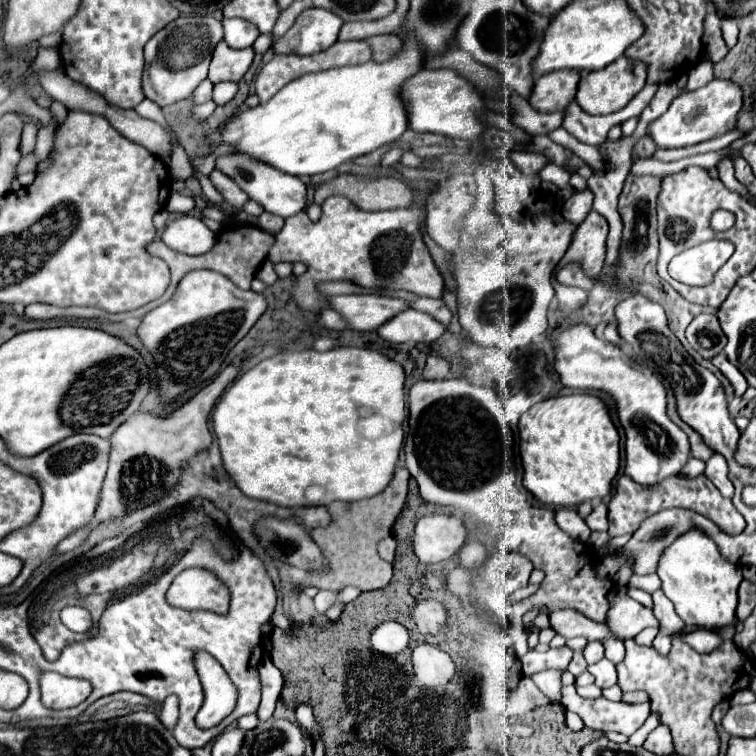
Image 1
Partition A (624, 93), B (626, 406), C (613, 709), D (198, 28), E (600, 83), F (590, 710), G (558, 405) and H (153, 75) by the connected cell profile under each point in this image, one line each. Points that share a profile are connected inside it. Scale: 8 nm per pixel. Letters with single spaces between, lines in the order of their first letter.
A E
B
C F
D H
G

